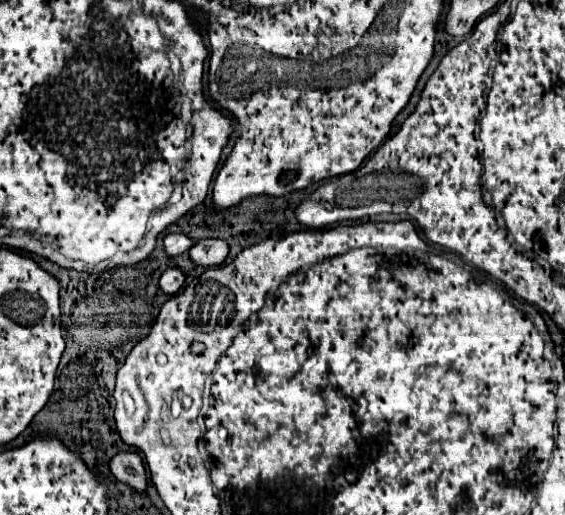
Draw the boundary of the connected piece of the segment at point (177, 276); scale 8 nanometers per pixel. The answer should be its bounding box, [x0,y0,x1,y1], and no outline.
[160,268,184,294]

